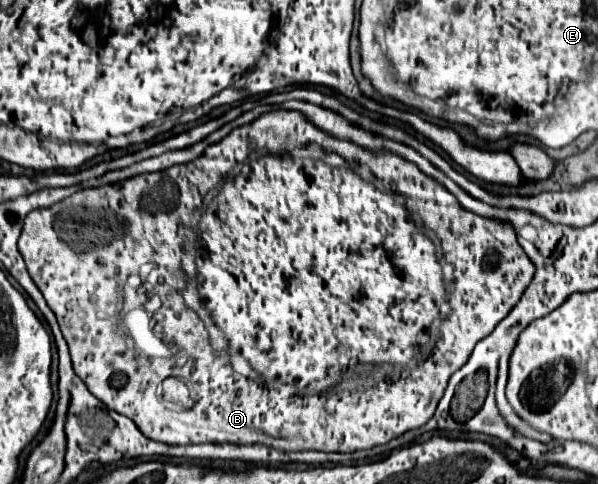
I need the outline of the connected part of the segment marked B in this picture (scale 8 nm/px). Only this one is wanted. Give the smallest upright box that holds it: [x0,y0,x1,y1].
[19,110,535,452]

